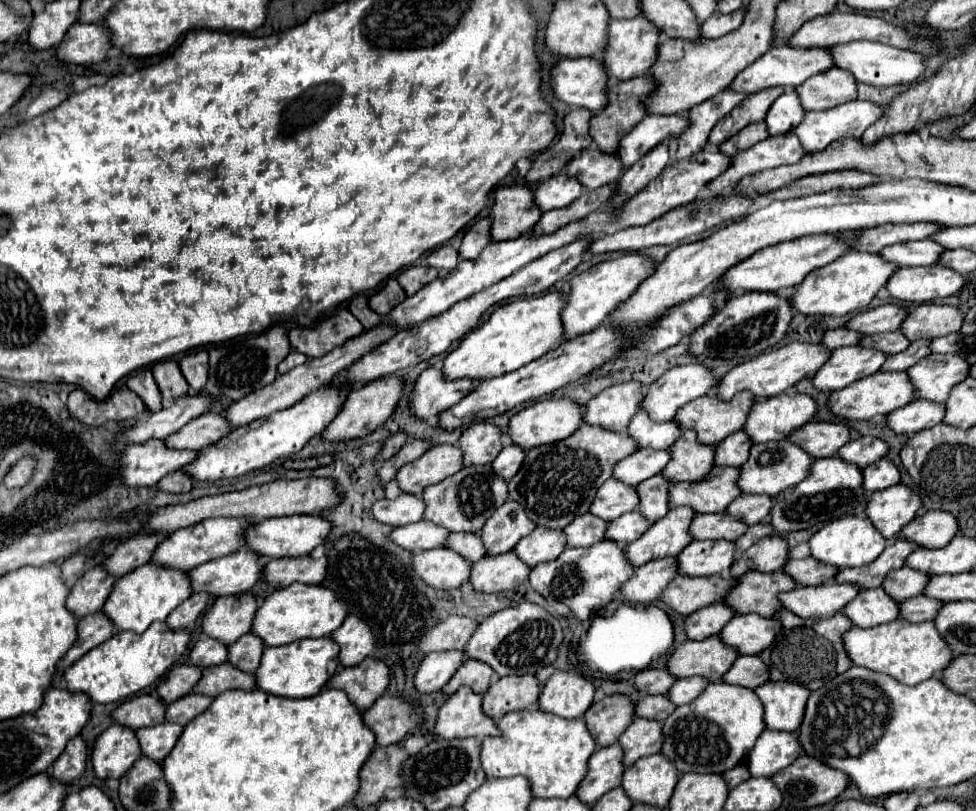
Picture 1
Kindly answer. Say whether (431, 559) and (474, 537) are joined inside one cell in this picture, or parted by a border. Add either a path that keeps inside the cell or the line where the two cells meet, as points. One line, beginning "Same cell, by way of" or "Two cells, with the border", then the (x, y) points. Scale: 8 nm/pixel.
Two cells, with the border (445, 547), (458, 551), (458, 554), (463, 554), (467, 559), (470, 559), (473, 563)

